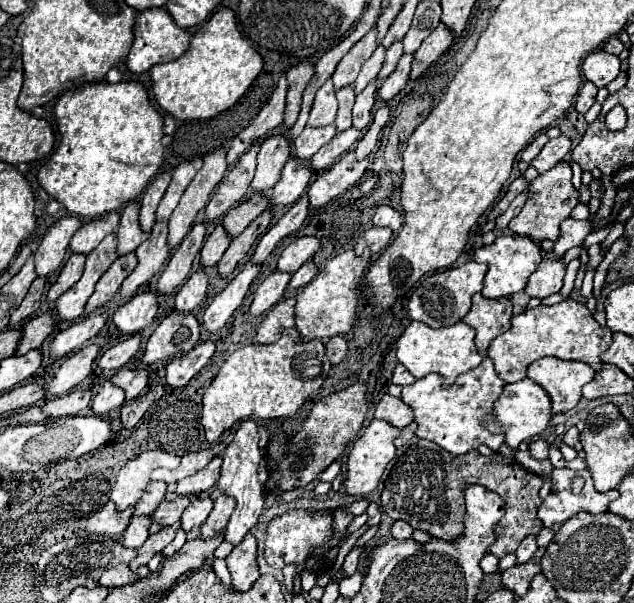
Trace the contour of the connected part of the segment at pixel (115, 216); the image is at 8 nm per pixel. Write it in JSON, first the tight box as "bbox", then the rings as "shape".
{"bbox":[71,212,119,254],"shape":[[[109,212],[99,218],[83,222],[83,226],[71,238],[71,250],[75,254],[89,254],[97,248],[97,244],[119,226],[119,212]]]}

